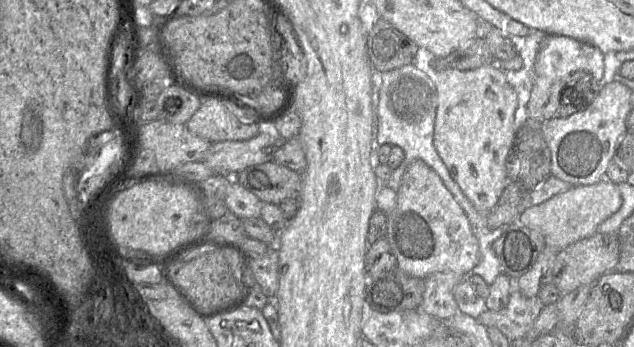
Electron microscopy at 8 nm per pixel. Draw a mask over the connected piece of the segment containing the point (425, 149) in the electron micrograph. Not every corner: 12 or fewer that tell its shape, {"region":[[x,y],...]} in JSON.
{"region":[[413,65],[381,73],[376,146],[403,149],[386,186],[423,160],[466,213],[487,226],[434,146],[437,92]]}

